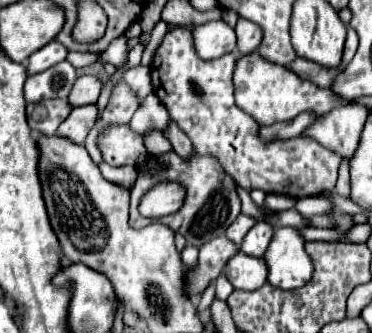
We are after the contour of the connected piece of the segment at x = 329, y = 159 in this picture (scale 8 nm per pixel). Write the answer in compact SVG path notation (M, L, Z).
M190 28L168 30L158 44L150 66L154 94L168 108L170 118L180 126L180 130L188 134L194 150L200 156L216 158L224 172L246 190L260 188L266 194L284 194L294 200L332 192L338 180L340 158L308 136L262 140L260 124L234 104L234 64L236 54L202 60L194 48Z

